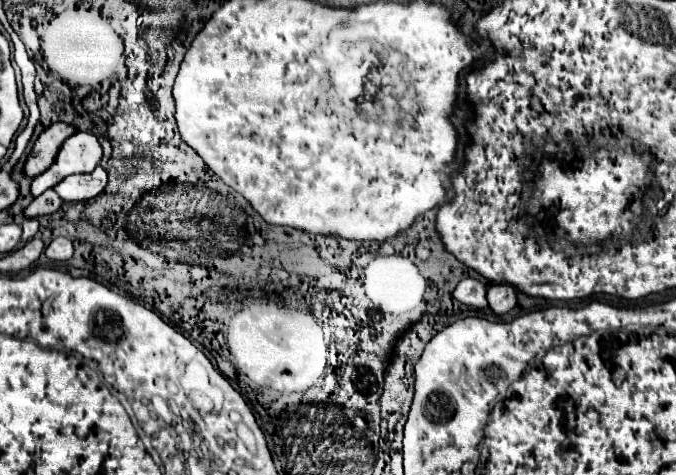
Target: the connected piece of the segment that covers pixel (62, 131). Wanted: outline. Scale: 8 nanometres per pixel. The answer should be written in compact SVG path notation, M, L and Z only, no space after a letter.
M55 122L51 124L35 142L31 154L27 156L27 164L25 164L25 174L29 178L39 176L41 172L45 172L51 164L53 158L57 158L57 152L61 150L63 140L67 140L69 136L73 136L73 132L77 132L77 128L73 124L65 124L65 122Z

